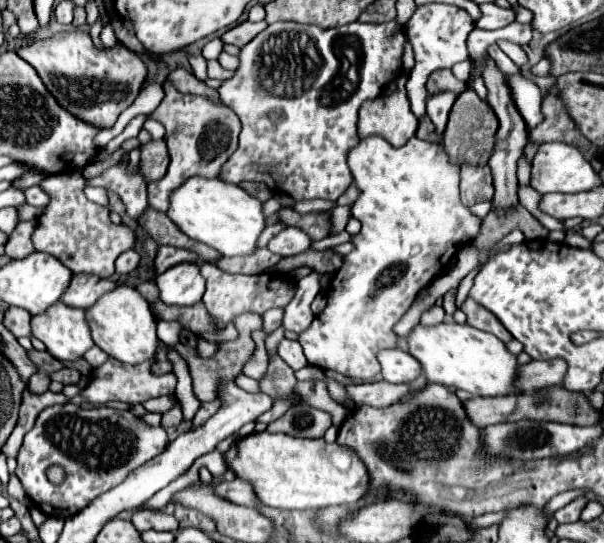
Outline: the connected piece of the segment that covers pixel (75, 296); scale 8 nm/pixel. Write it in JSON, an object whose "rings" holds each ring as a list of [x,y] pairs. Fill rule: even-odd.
{"rings":[[[75,274],[73,282],[69,282],[69,290],[61,296],[61,302],[71,308],[89,308],[97,302],[97,298],[105,292],[111,292],[117,284],[105,278],[97,278],[95,274]]]}

